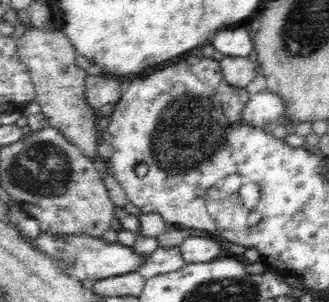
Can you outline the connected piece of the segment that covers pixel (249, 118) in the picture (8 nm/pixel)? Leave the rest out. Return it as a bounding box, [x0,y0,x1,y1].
[241,91,284,127]

